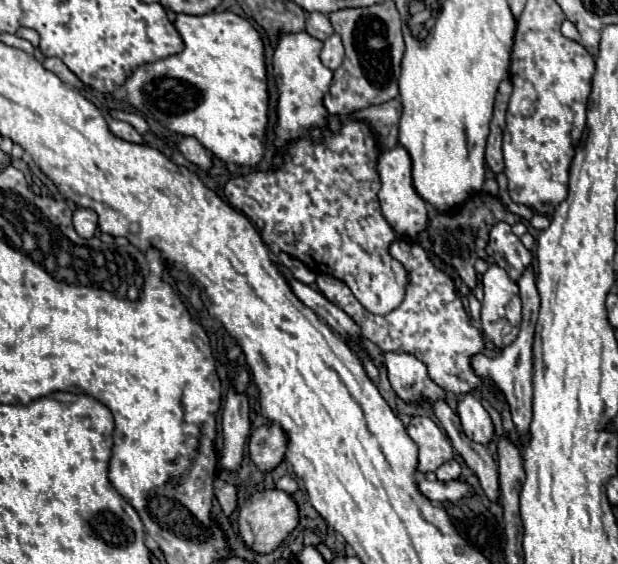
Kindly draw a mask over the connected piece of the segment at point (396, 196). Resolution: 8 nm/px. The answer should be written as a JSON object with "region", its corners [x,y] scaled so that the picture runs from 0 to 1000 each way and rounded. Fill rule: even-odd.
{"region":[[[639,259],[629,270],[620,270],[613,287],[610,287],[610,305],[617,316],[617,337],[613,337],[613,358],[617,358],[617,376],[629,401],[639,408],[642,422],[659,422],[670,426],[691,404],[691,362],[684,351],[668,333],[665,323],[665,280],[652,259]]]}

